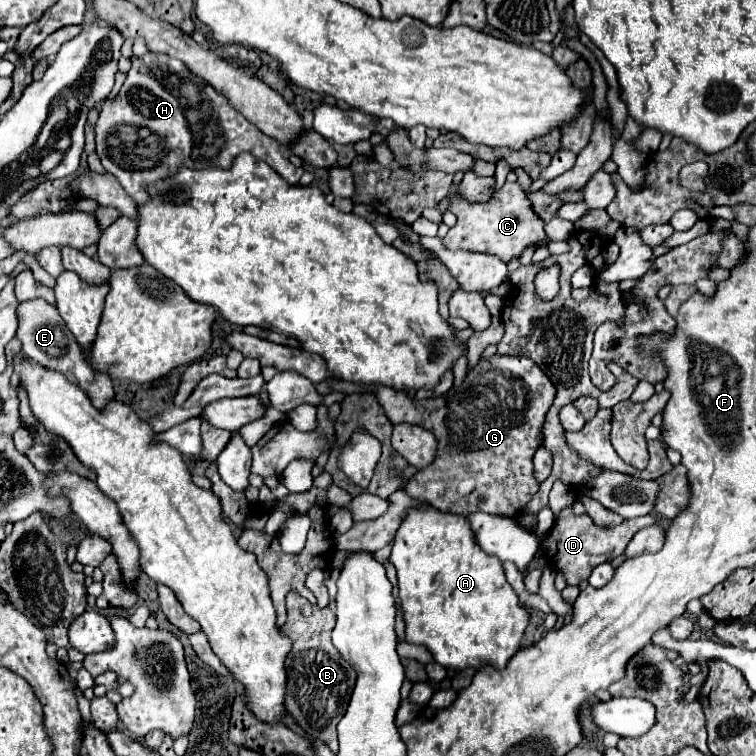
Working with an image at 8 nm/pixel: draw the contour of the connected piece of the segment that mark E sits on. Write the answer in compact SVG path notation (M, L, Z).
M34 298L34 300L22 302L16 308L16 314L18 314L16 338L22 342L22 352L28 358L32 358L34 362L38 362L38 364L42 364L46 368L62 372L70 382L74 382L80 388L84 388L86 394L96 404L96 408L104 408L104 404L114 398L114 386L112 386L110 376L90 368L82 360L82 348L78 348L78 342L74 340L74 334L66 328L66 322L62 320L62 316L60 316L56 306L48 304L42 298Z

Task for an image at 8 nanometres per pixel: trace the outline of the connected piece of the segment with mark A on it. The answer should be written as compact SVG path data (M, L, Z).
M432 506L426 510L412 508L398 528L390 562L398 572L400 602L406 620L406 640L410 644L428 648L434 662L446 670L480 670L486 664L494 670L506 668L508 660L520 650L522 636L532 616L520 604L514 588L508 584L502 562L478 546L470 524L466 524L462 516L444 514Z

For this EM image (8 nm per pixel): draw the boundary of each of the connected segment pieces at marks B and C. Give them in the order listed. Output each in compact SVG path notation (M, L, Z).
M298 592L288 594L286 608L288 620L280 628L282 636L292 640L292 650L286 656L286 710L310 736L326 742L336 754L336 724L342 720L346 704L350 702L350 692L354 690L354 670L340 658L340 652L330 640L330 632L336 620L330 608L318 608Z
M506 182L504 188L500 192L496 192L496 196L492 196L488 202L484 204L472 204L466 198L462 198L458 194L458 186L454 184L448 190L446 196L450 210L458 216L456 226L452 226L448 230L448 234L444 236L444 246L448 250L472 250L472 252L486 252L486 254L494 254L500 256L502 260L510 260L514 256L520 256L520 252L534 242L544 242L546 234L544 234L544 222L538 220L538 216L534 216L530 202L526 200L524 190L520 188L518 182Z

